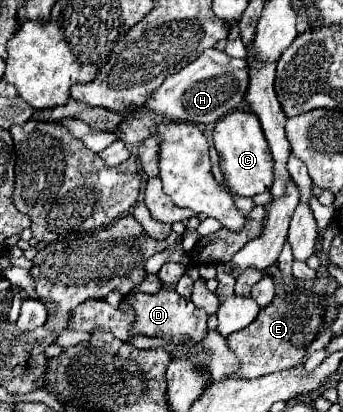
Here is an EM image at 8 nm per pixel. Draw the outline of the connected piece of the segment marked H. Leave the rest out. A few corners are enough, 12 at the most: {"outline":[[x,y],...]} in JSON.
{"outline":[[207,49],[145,111],[215,123],[245,101],[245,59]]}

